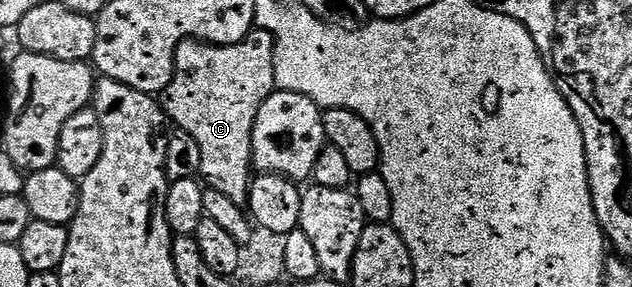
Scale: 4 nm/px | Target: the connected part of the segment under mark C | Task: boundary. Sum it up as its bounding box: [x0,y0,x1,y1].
[160,29,276,207]

